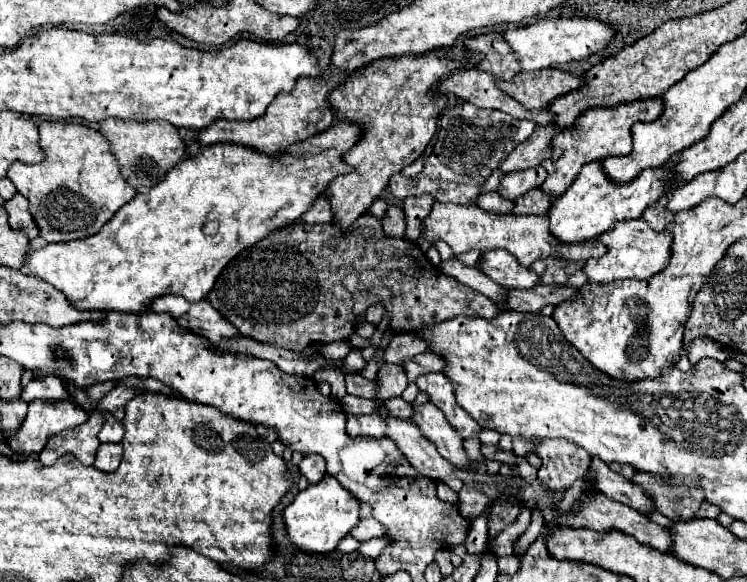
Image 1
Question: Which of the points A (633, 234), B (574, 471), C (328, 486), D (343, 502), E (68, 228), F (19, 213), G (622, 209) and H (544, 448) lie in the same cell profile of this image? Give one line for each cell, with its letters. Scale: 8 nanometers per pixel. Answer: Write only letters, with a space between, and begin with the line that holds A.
A
B H
C D
E
F
G

